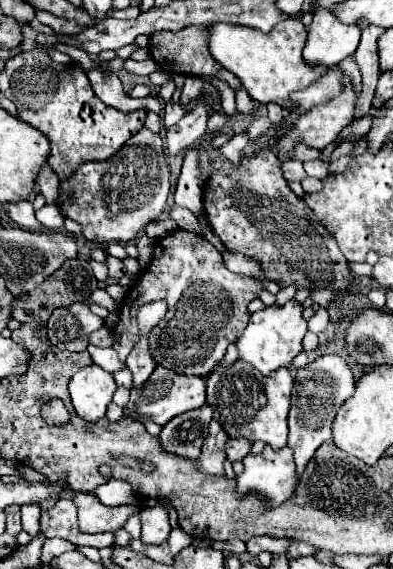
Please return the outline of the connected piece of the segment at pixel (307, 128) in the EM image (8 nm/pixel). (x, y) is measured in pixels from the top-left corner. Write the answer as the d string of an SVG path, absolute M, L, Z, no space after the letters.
M344 77L344 87L338 97L332 97L324 105L316 105L314 109L304 113L296 121L296 129L290 135L280 137L280 161L290 159L292 145L298 141L304 141L310 147L316 145L316 149L320 151L336 141L340 131L352 121L356 99L358 97L354 93L352 79Z

